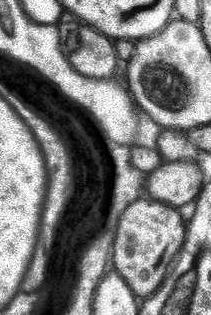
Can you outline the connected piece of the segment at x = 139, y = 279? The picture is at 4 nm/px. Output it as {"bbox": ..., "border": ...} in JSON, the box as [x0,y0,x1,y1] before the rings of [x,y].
{"bbox":[112,199,187,299],"border":[[[139,199],[124,211],[114,233],[112,269],[120,275],[120,279],[124,279],[124,283],[128,283],[128,287],[132,287],[139,299],[160,291],[160,287],[166,282],[184,247],[187,224],[183,210],[149,199]]]}

